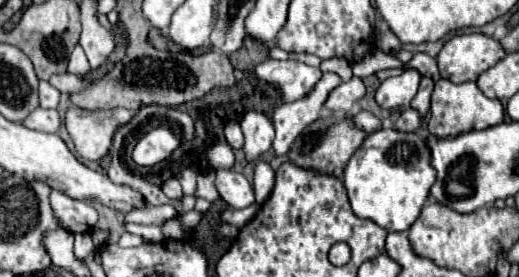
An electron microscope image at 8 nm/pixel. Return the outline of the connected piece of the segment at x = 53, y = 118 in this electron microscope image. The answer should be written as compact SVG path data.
M36 108L34 112L30 112L30 116L26 116L26 120L22 120L22 124L26 128L32 130L42 130L42 132L58 132L60 126L60 116L56 110L44 110L44 108Z

